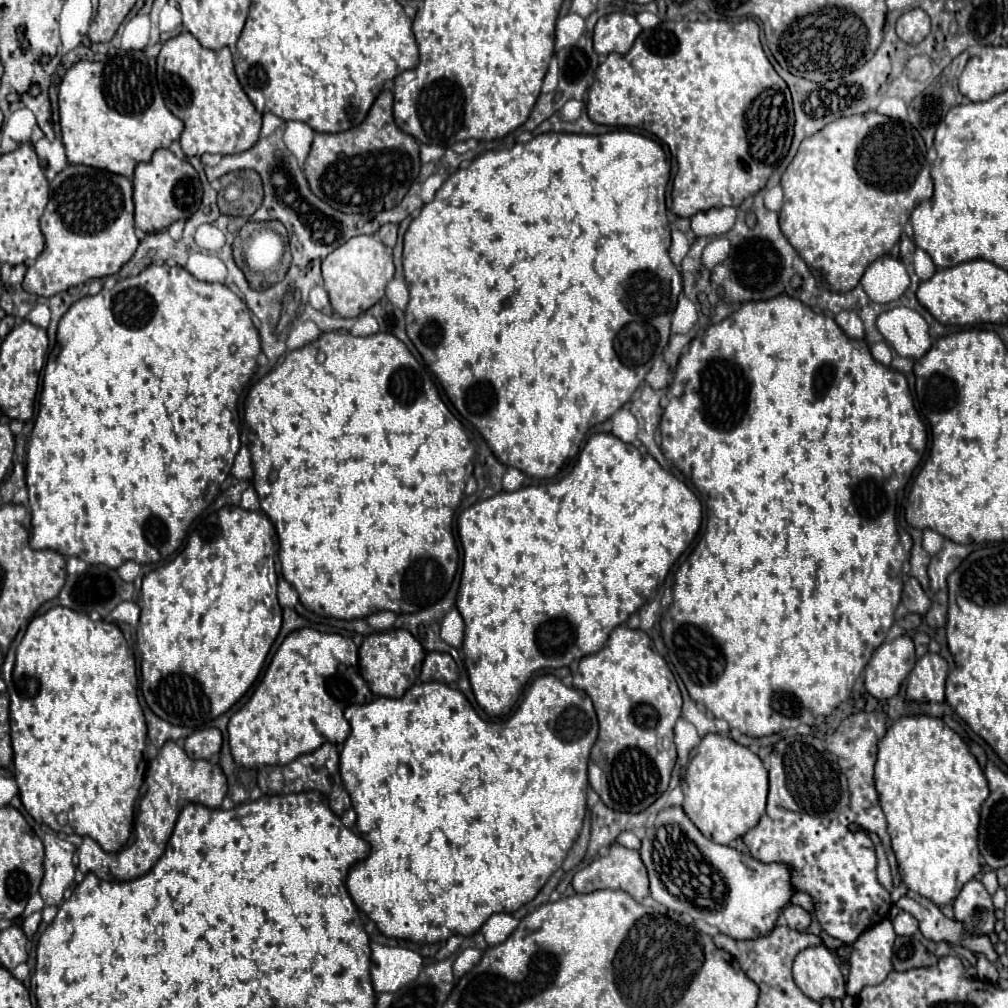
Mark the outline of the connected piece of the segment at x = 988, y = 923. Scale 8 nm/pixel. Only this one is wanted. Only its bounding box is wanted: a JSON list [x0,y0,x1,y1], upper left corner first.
[953,879,997,945]

